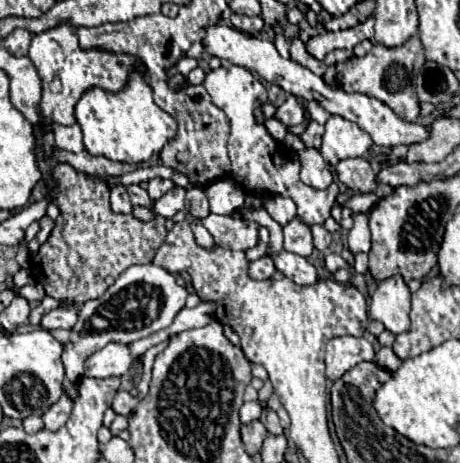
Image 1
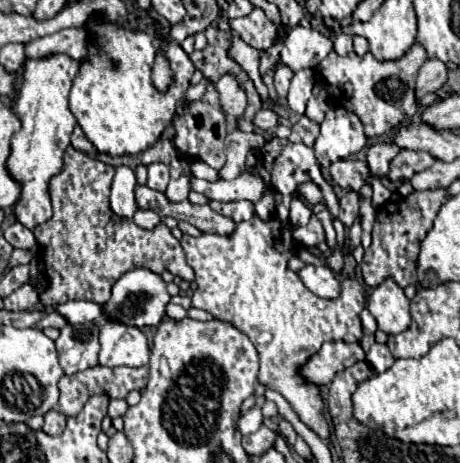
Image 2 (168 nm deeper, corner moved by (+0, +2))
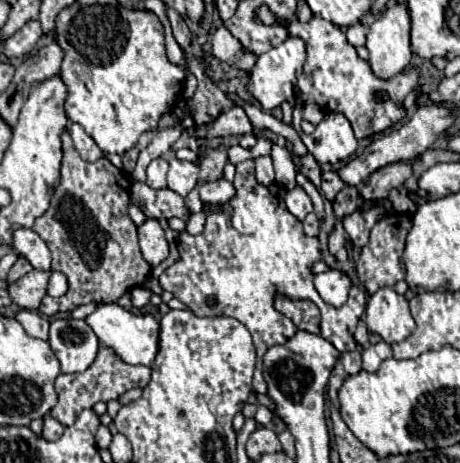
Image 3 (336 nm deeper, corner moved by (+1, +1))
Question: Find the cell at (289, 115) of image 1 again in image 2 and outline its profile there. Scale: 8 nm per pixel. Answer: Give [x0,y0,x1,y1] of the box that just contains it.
[254,110,278,130]

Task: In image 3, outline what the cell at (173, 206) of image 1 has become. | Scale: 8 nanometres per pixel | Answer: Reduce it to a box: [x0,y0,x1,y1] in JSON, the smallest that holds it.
[167,159,199,197]

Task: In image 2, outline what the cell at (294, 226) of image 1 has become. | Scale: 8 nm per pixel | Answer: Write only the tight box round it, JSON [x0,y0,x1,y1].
[290,198,312,226]

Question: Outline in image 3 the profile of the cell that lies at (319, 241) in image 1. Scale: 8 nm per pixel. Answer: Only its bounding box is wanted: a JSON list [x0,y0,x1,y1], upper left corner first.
[303,213,319,237]

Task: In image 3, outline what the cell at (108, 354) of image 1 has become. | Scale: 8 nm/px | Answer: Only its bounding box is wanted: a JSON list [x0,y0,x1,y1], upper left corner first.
[87,303,159,365]

